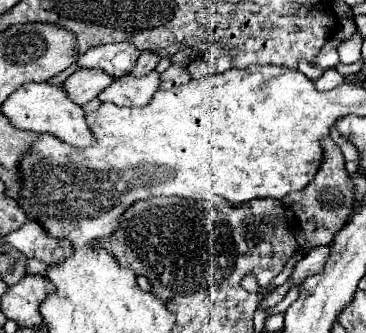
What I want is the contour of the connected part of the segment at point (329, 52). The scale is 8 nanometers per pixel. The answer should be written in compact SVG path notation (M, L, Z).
M330 38L326 44L324 44L324 48L322 48L322 52L318 54L318 58L316 58L316 66L320 66L320 68L324 68L324 70L328 70L328 68L334 68L336 66L336 62L338 62L338 44L340 44L342 40L338 40L338 38Z

